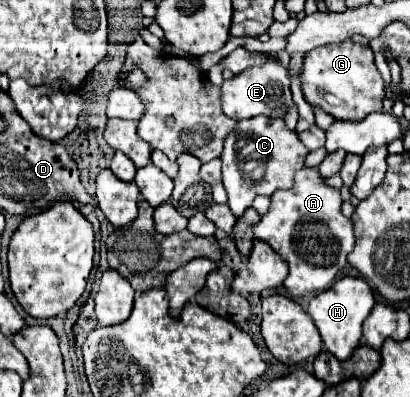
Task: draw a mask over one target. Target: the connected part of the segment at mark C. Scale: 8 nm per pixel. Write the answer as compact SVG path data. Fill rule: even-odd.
M252 117L238 121L236 129L224 139L222 151L222 181L228 191L228 207L240 217L258 195L272 195L276 189L288 189L294 175L304 167L308 149L300 143L296 131L290 131L284 119Z

